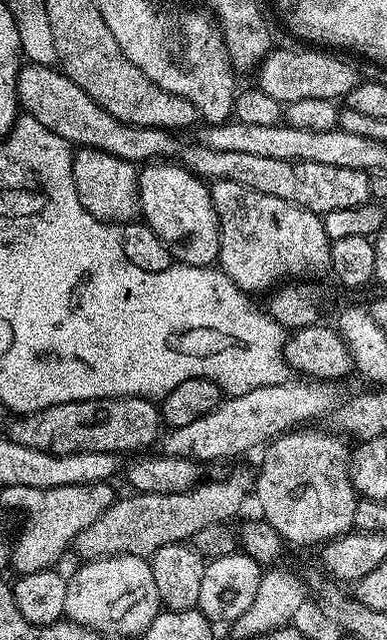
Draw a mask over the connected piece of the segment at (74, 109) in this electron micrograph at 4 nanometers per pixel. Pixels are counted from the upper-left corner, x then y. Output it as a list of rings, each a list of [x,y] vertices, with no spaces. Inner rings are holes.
[[[34,64],[35,66],[20,65],[17,76],[17,96],[22,113],[29,115],[37,124],[45,124],[49,132],[57,132],[72,147],[88,146],[97,148],[101,152],[109,152],[109,156],[117,156],[126,162],[136,164],[146,164],[156,160],[178,159],[182,165],[186,166],[192,174],[204,180],[233,180],[233,184],[245,184],[245,188],[253,188],[257,192],[265,192],[265,196],[281,196],[281,200],[289,200],[298,206],[304,206],[314,214],[320,216],[335,209],[353,209],[363,206],[369,202],[371,193],[369,192],[369,177],[364,171],[353,168],[330,167],[329,164],[319,164],[313,162],[291,161],[289,159],[269,159],[264,156],[253,156],[242,152],[223,152],[214,148],[199,145],[195,140],[191,140],[188,146],[183,146],[179,150],[179,142],[174,133],[162,130],[161,128],[149,128],[148,126],[130,126],[128,122],[117,120],[105,108],[101,108],[95,103],[86,92],[62,70],[51,64]]]

